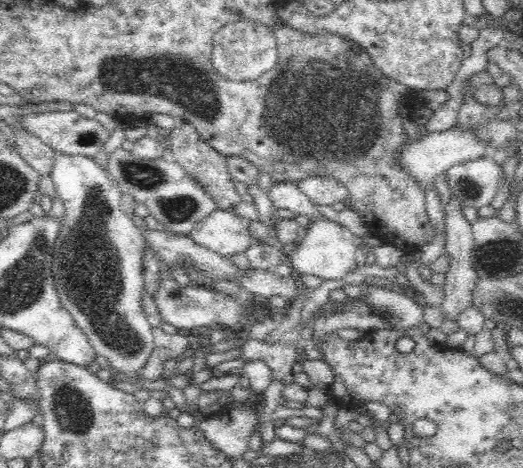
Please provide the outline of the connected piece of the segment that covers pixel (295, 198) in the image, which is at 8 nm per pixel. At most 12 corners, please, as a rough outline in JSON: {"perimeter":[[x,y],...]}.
{"perimeter":[[274,180],[267,194],[276,209],[312,222],[325,219],[296,181]]}

